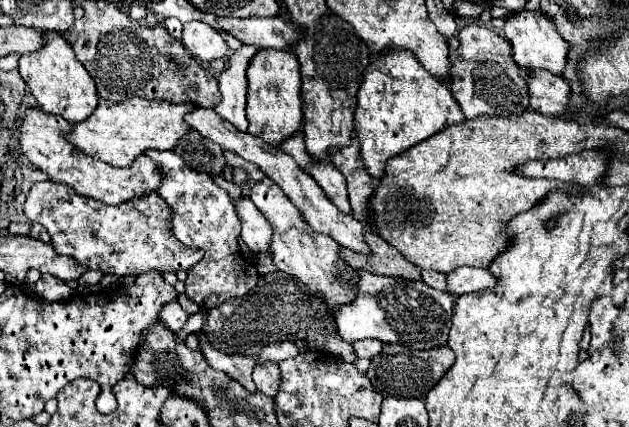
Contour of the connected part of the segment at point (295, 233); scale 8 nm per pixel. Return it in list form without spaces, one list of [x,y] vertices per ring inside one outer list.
[[[225,151],[225,159],[231,169],[241,167],[249,175],[249,179],[253,183],[249,199],[273,225],[271,253],[273,253],[273,263],[277,265],[277,269],[283,273],[289,273],[289,275],[297,277],[299,281],[303,281],[305,285],[309,285],[309,289],[315,295],[323,295],[323,299],[329,307],[329,313],[333,313],[337,305],[351,301],[353,293],[357,293],[357,271],[351,265],[347,265],[343,259],[339,259],[339,243],[323,233],[315,233],[313,229],[309,229],[309,225],[305,225],[299,209],[285,197],[281,187],[273,179],[269,179],[257,165],[245,161],[243,157],[235,155],[233,151]]]

